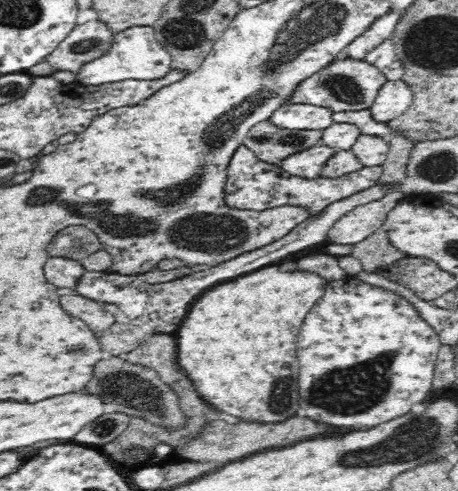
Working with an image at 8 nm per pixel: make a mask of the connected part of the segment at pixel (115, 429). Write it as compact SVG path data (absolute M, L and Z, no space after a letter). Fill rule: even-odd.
M104 413L97 420L86 424L82 431L72 438L72 442L83 446L99 448L114 442L128 428L130 417L124 413Z

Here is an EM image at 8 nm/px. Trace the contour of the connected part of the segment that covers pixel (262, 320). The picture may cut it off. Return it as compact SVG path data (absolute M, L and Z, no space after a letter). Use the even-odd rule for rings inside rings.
M268 266L256 272L250 272L246 276L234 278L230 282L218 284L214 286L210 292L202 294L190 308L186 320L178 327L173 334L177 338L177 362L183 371L190 376L190 380L194 382L196 392L204 398L205 402L210 402L212 406L216 406L218 411L226 414L232 414L236 418L252 418L260 420L260 422L282 422L284 418L290 418L298 412L298 360L296 360L296 334L304 322L304 316L308 314L308 310L322 298L326 290L326 280L314 272L282 272L280 266Z

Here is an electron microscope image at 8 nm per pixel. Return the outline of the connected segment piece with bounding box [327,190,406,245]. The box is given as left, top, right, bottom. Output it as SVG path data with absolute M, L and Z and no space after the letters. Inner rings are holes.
M395 190L380 200L356 206L354 210L337 220L329 228L327 242L339 245L354 245L374 231L381 230L388 213L406 194Z

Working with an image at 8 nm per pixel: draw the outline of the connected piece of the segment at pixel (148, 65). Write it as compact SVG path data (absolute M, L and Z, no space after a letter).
M132 27L113 36L113 43L105 55L83 64L77 72L79 84L96 86L121 80L158 80L171 68L170 53L156 39L153 27Z

